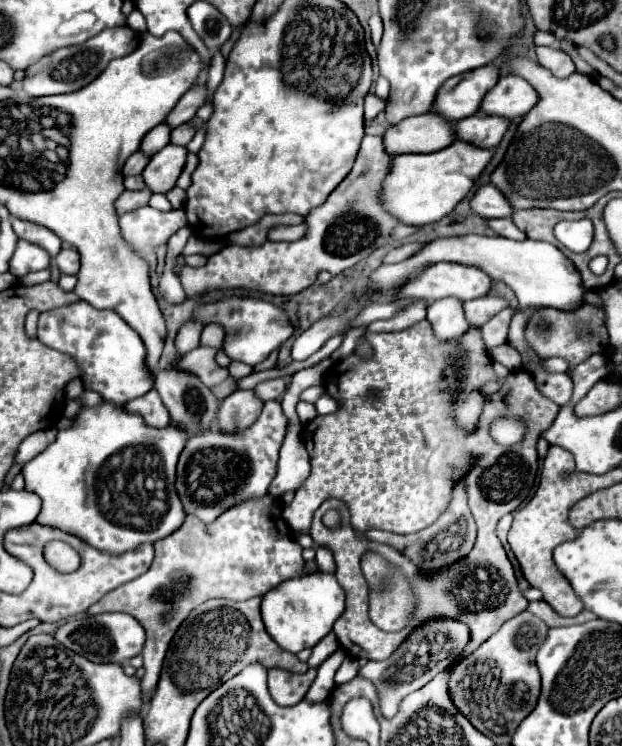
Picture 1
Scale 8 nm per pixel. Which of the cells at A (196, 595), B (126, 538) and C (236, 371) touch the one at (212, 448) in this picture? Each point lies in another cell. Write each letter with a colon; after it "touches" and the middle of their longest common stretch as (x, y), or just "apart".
A: touches (225, 511)
B: touches (175, 477)
C: apart

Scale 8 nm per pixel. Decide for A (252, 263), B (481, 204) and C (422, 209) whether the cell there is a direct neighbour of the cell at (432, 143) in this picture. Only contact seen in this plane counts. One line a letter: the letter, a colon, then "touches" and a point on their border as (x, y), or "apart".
A: touches (383, 148)
B: apart
C: touches (424, 152)

